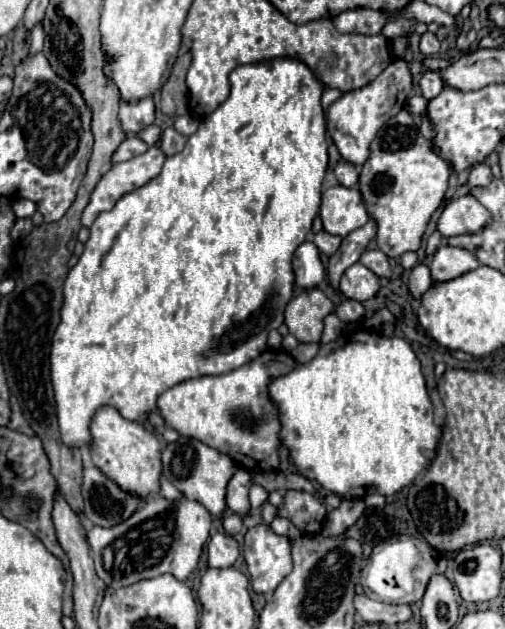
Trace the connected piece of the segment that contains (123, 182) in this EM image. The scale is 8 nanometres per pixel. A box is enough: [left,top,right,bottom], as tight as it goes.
[81,145,165,227]

